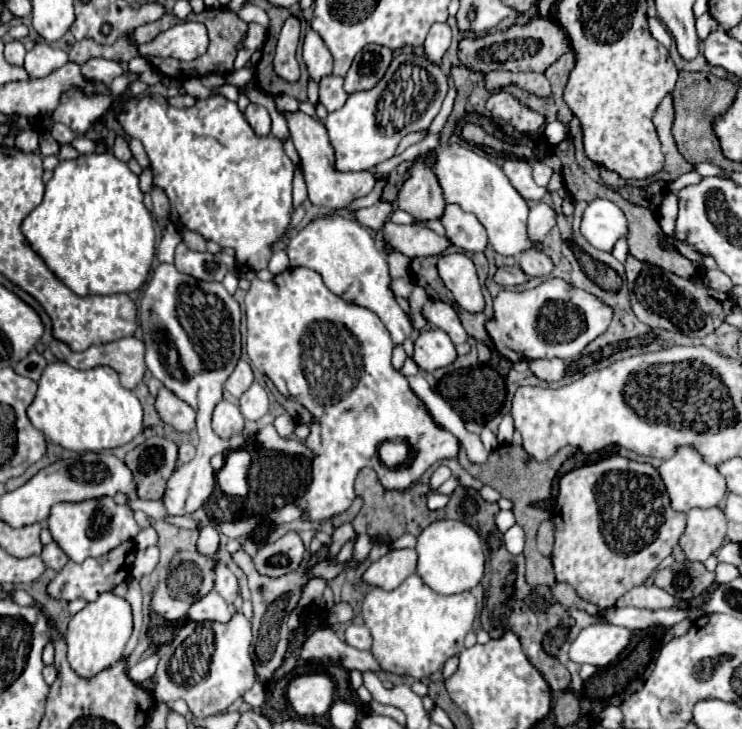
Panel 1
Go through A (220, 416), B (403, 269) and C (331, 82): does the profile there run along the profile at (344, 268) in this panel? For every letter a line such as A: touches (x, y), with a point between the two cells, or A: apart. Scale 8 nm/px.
A: apart
B: touches (388, 266)
C: apart

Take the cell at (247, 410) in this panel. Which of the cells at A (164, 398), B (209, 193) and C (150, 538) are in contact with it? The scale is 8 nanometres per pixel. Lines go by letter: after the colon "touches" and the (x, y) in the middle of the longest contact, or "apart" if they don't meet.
A: apart
B: apart
C: apart

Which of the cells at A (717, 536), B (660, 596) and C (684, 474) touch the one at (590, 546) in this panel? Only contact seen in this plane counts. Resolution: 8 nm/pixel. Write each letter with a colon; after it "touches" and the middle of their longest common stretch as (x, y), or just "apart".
A: touches (684, 530)
B: touches (631, 588)
C: touches (667, 492)

